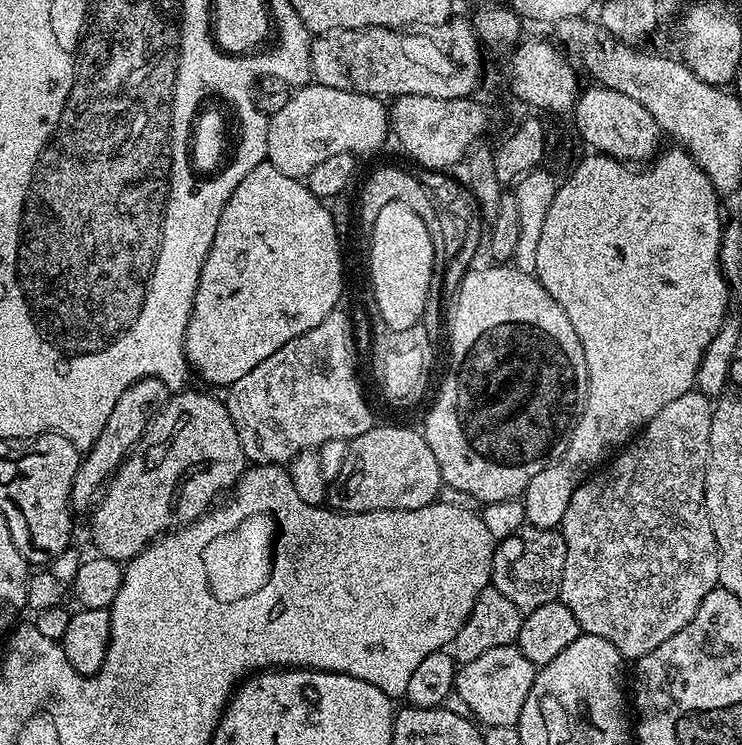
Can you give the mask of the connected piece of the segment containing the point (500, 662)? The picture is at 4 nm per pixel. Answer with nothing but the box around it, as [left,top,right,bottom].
[454,644,537,728]

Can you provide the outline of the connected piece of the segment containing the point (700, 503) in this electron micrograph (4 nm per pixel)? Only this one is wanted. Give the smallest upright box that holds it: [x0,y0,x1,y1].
[559,390,720,662]

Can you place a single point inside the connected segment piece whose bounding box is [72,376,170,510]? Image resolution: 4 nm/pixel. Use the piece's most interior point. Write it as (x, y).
(127, 426)

